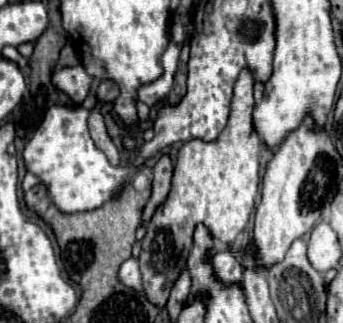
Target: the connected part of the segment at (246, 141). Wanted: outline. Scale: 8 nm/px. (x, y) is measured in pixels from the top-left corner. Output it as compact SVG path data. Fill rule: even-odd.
M245 67L235 83L231 115L225 131L211 143L191 139L179 149L173 171L173 187L165 203L159 205L147 223L147 235L141 241L141 273L147 299L157 307L165 307L171 287L185 269L185 259L193 243L193 227L201 221L209 227L215 239L233 243L235 237L245 229L251 211L255 209L255 197L259 193L261 137L253 125L253 85L255 77Z

